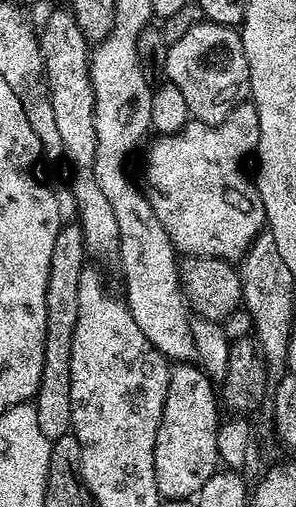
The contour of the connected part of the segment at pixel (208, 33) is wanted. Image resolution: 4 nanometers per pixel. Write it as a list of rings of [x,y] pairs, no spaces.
[[[200,20],[168,47],[165,76],[181,90],[194,119],[203,124],[220,124],[236,104],[244,103],[249,96],[251,75],[242,35],[232,25]]]

